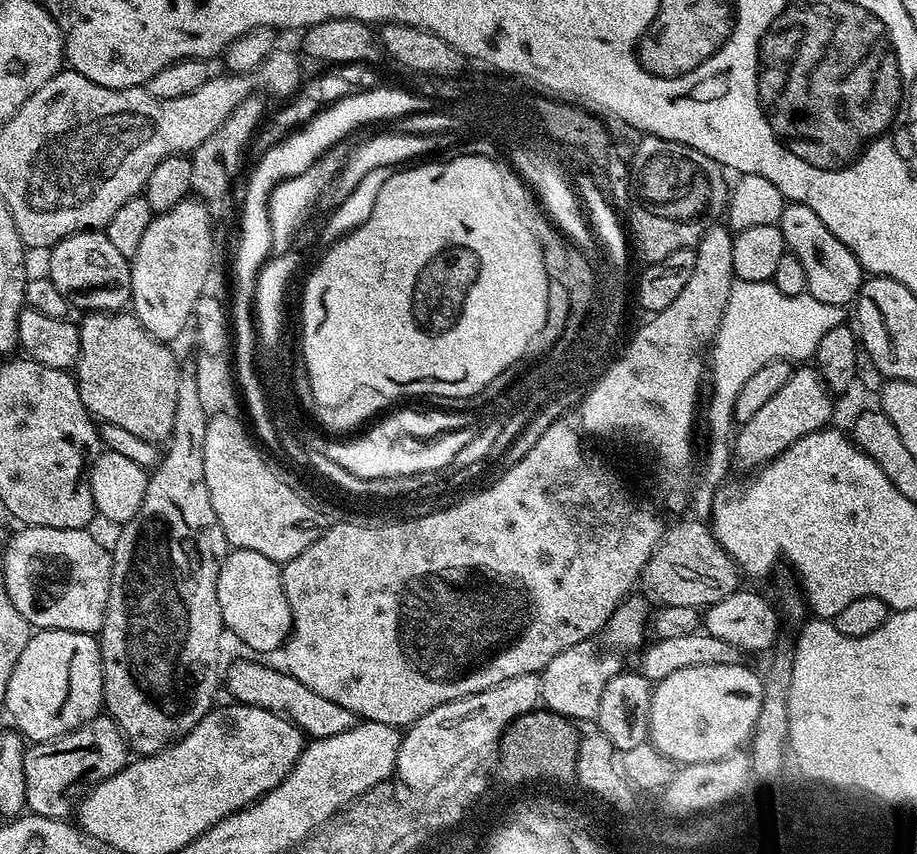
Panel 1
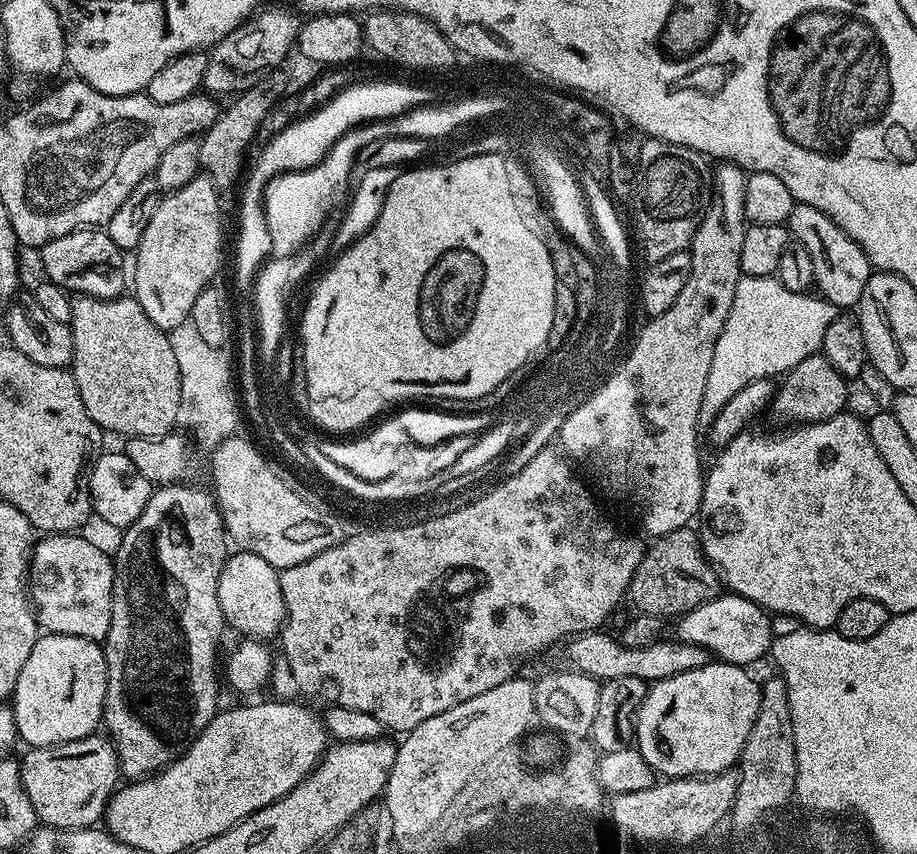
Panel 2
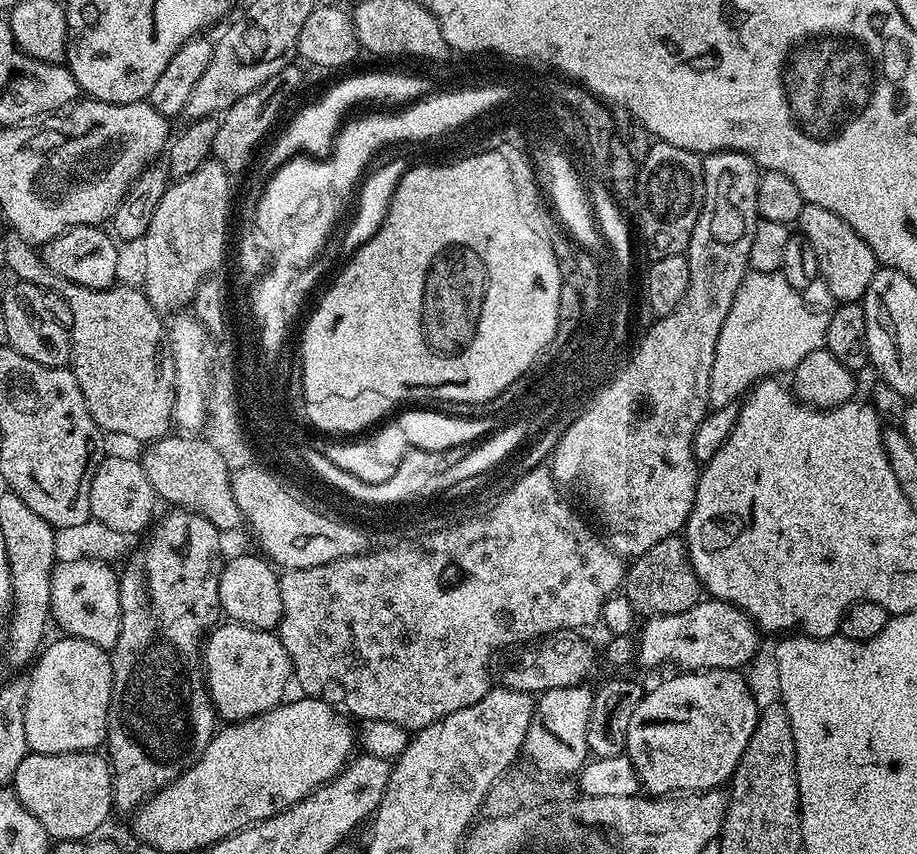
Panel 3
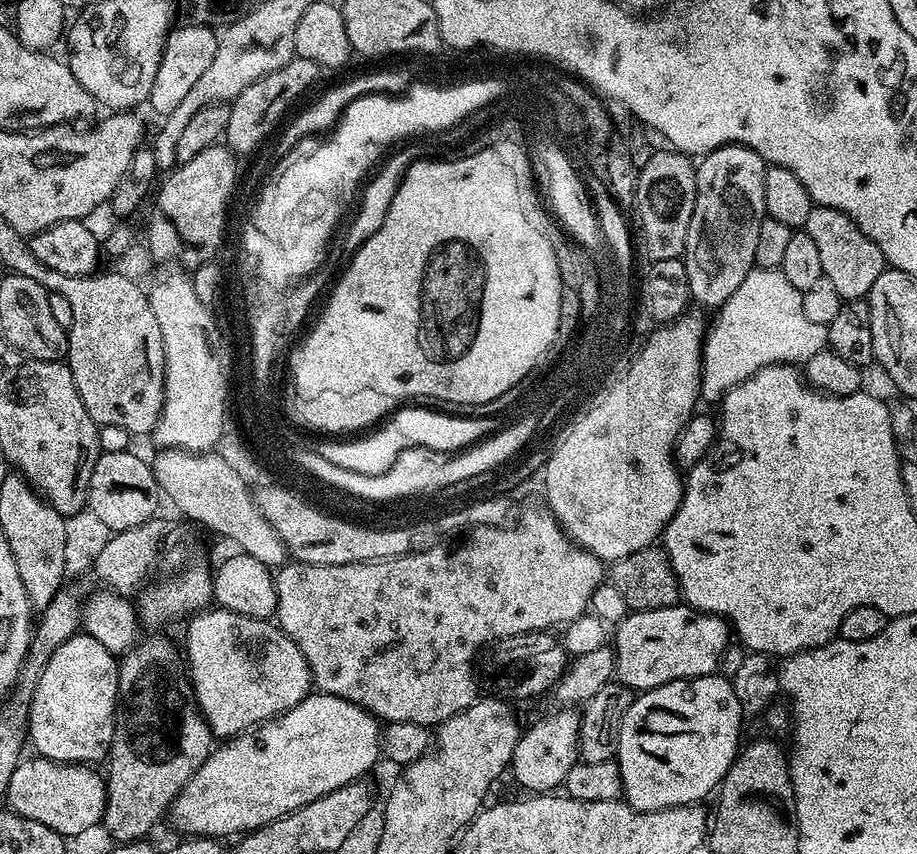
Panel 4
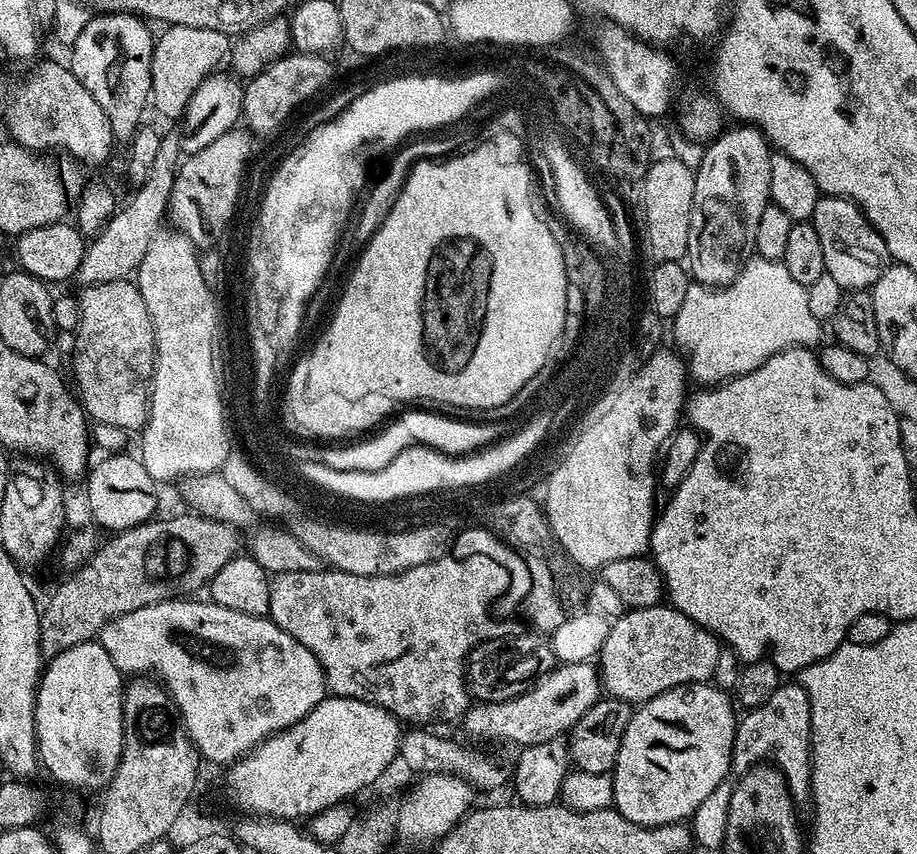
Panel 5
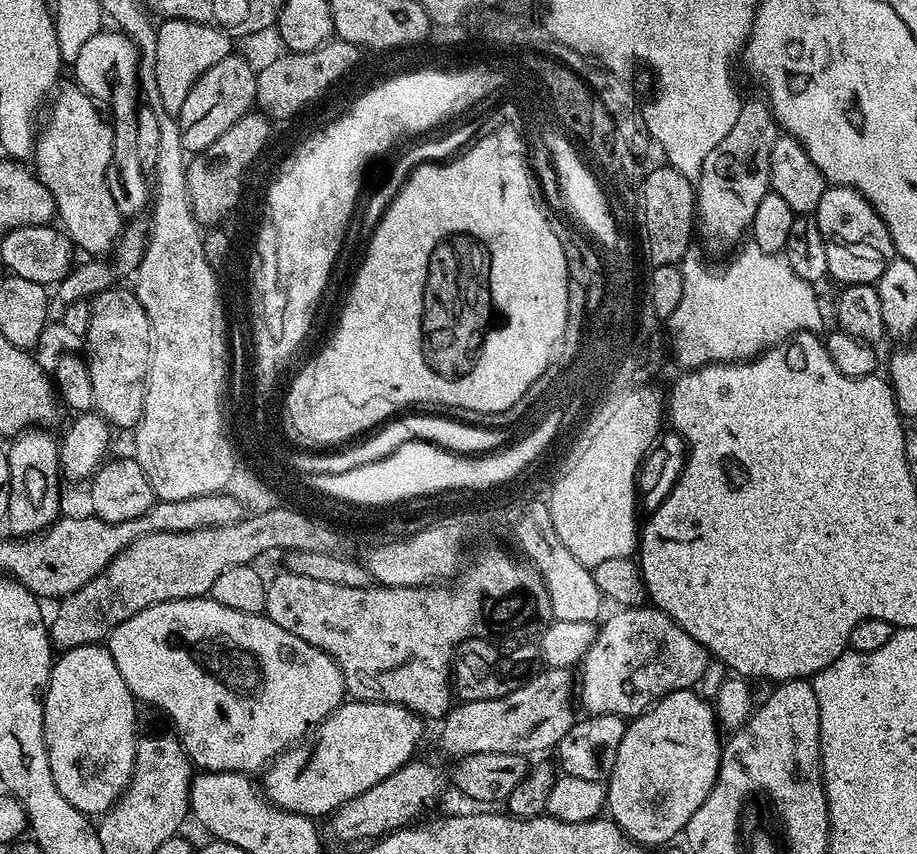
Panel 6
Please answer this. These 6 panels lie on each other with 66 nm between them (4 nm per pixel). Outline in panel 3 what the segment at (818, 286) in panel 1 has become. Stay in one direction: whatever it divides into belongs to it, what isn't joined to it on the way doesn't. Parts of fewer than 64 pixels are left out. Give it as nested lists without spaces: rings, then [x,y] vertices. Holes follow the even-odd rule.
[[[805,203],[798,221],[798,232],[814,246],[814,254],[818,257],[819,279],[830,286],[830,294],[834,294],[837,302],[860,302],[866,294],[866,286],[870,286],[870,278],[874,278],[878,267],[875,250],[866,246],[866,242],[838,214],[830,214],[817,204]]]

